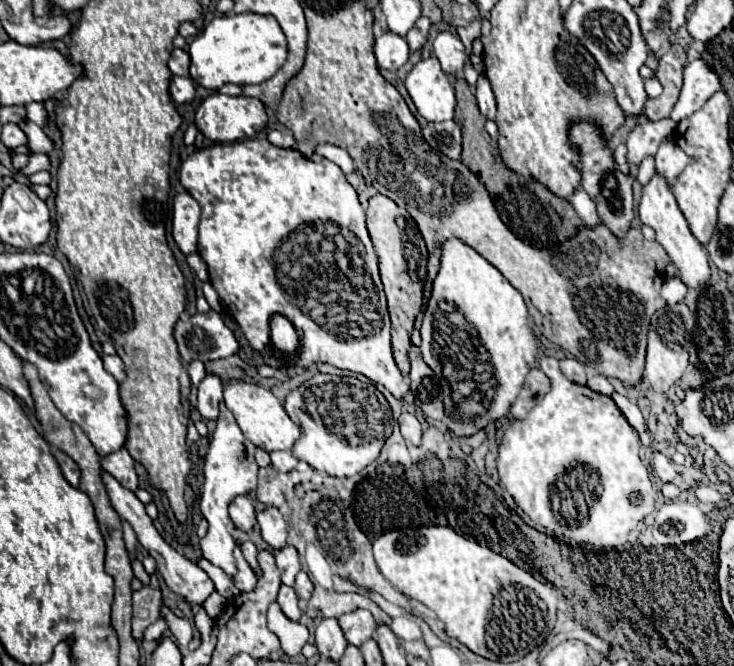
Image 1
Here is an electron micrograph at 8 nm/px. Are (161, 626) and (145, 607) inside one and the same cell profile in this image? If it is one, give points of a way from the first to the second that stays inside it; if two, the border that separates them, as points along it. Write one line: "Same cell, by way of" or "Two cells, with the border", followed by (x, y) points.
Two cells, with the border (142, 639), (146, 629), (150, 625), (155, 624), (155, 622), (161, 616)

